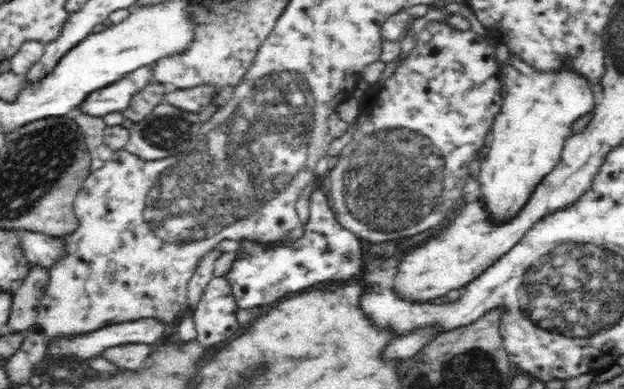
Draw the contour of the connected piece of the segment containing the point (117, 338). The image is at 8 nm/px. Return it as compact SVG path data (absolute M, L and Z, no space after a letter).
M156 317L116 323L75 339L58 340L48 348L47 355L74 355L84 359L100 356L107 348L126 343L152 343L169 334L170 322Z

